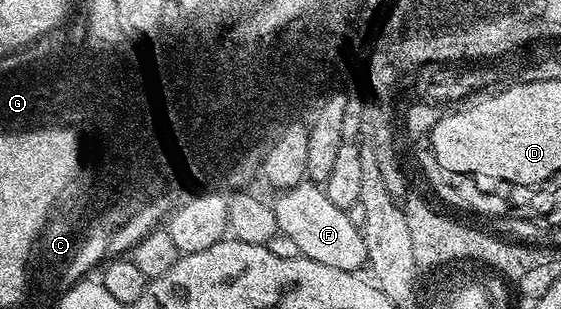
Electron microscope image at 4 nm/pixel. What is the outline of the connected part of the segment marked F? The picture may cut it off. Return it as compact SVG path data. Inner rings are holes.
M302 181L295 186L282 190L271 206L278 222L278 232L286 234L295 241L311 261L323 261L331 269L343 269L354 273L360 272L367 263L365 239L361 229L351 225L346 208L331 205L324 190L312 181Z

